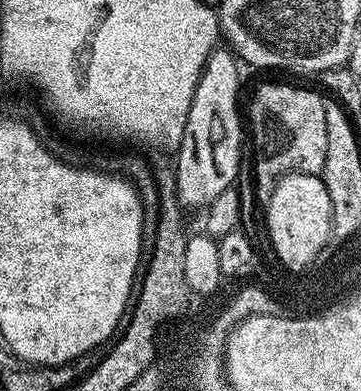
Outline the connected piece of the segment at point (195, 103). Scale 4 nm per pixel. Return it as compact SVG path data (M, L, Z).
M216 49L208 55L206 65L199 73L197 89L191 94L189 117L183 120L183 139L177 145L179 156L173 160L179 202L184 208L206 208L207 204L213 201L213 197L217 197L217 193L225 193L225 189L232 186L236 182L234 179L239 175L243 139L245 143L245 123L241 118L241 103L239 107L239 67L241 68L241 63L234 51Z

